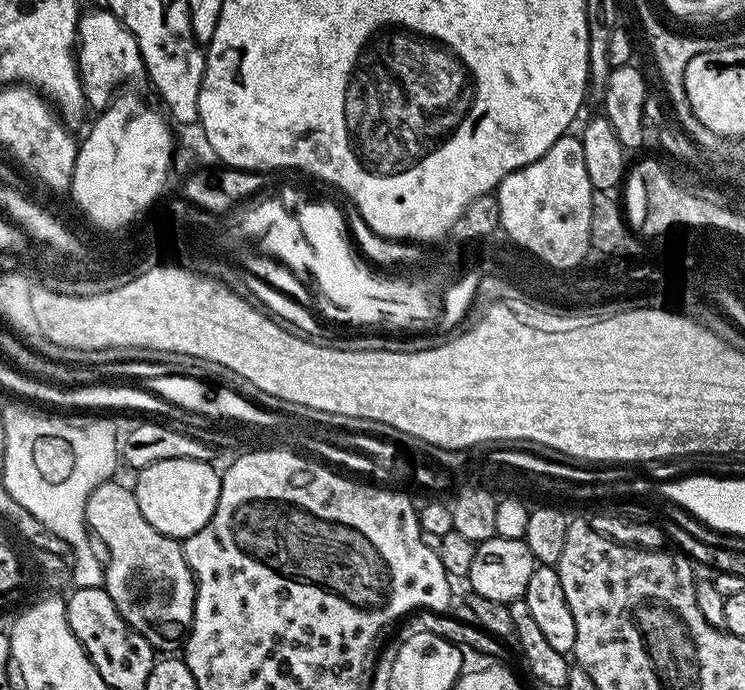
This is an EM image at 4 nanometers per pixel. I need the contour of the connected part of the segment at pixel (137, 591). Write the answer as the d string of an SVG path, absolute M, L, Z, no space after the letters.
M109 482L100 484L88 496L84 507L84 519L95 536L103 540L110 552L110 560L104 569L104 588L114 598L114 606L118 606L118 614L122 614L124 621L146 642L150 642L153 649L168 648L171 644L179 645L188 635L194 618L194 602L196 601L196 578L184 557L184 546L181 541L172 536L162 534L146 522L140 513L136 501L136 493L124 484Z

